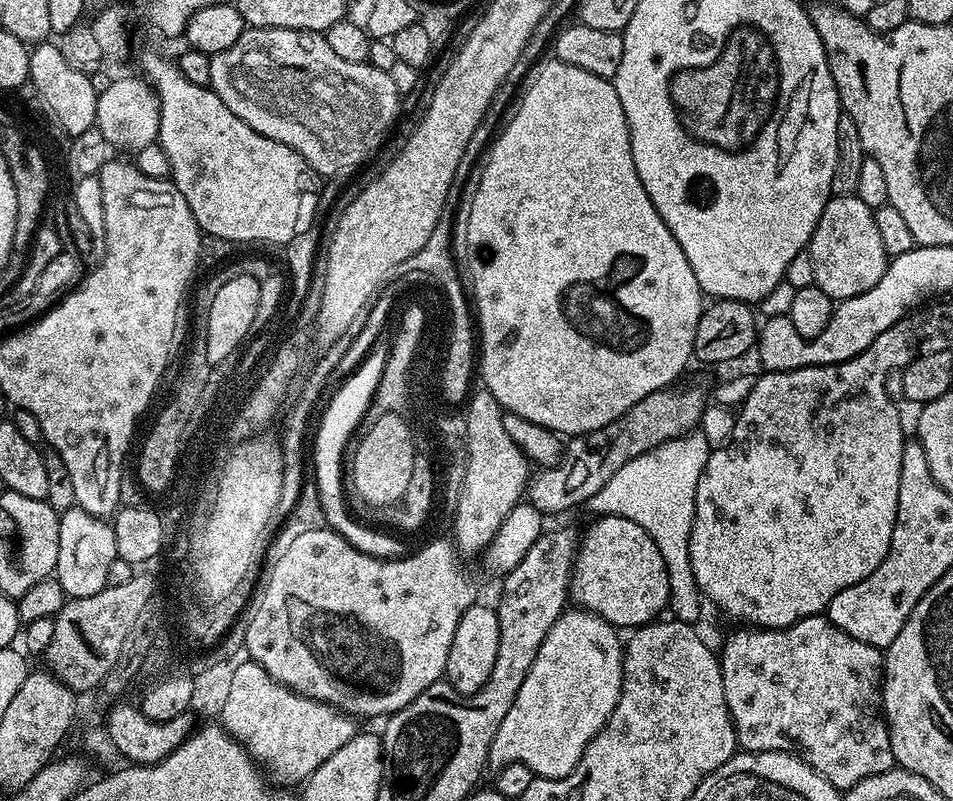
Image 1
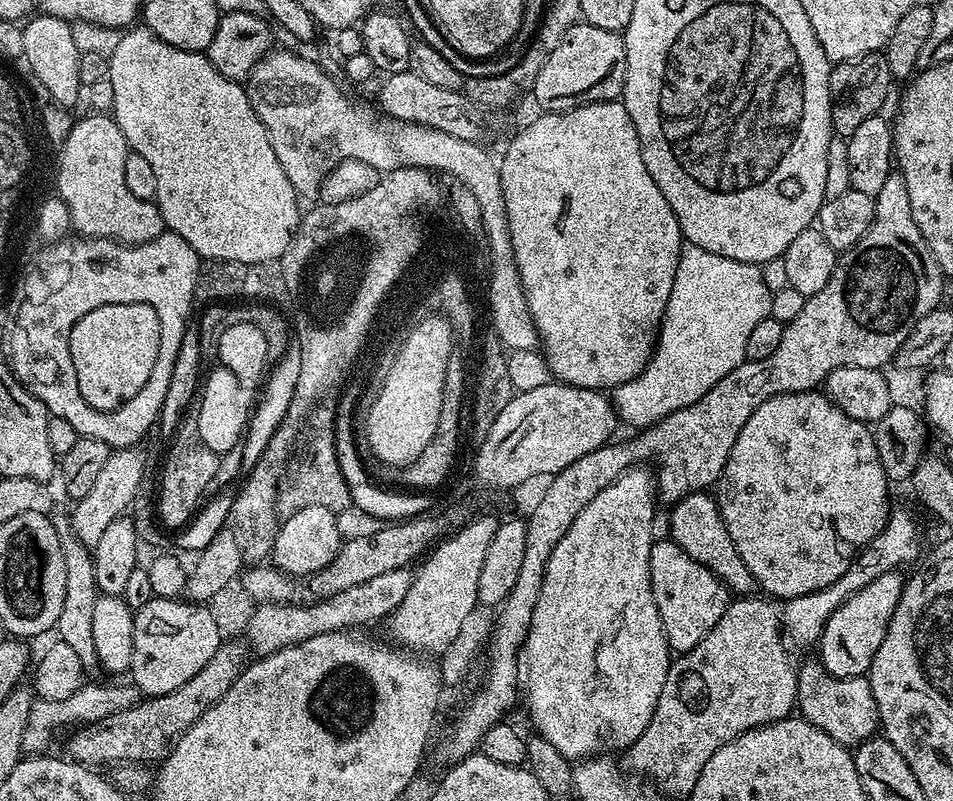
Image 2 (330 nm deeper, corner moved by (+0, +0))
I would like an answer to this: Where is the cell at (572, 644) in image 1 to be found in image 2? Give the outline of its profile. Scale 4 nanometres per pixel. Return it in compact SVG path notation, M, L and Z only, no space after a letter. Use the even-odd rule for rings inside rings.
M633 466L623 472L617 480L610 482L610 486L598 490L598 494L594 494L594 498L586 502L582 514L578 514L578 518L570 522L570 530L562 534L562 542L558 542L558 546L554 546L550 554L550 562L542 578L542 590L538 594L538 602L534 606L534 614L528 627L528 639L522 649L523 663L528 663L528 712L532 715L533 726L536 727L533 729L569 762L583 762L589 757L607 753L607 748L628 749L642 734L642 730L650 726L650 718L654 718L662 686L666 686L668 667L673 662L650 582L650 550L654 543L652 527L656 524L658 484L653 473L646 469L644 466Z

